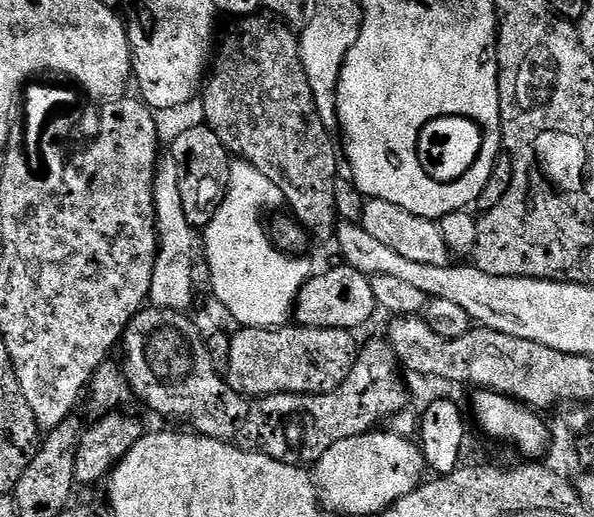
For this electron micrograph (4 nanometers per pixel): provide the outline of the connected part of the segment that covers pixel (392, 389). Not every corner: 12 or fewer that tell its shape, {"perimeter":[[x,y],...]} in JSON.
{"perimeter":[[388,340],[364,346],[330,393],[273,393],[261,405],[264,457],[286,460],[301,424],[316,463],[341,439],[406,408]]}

